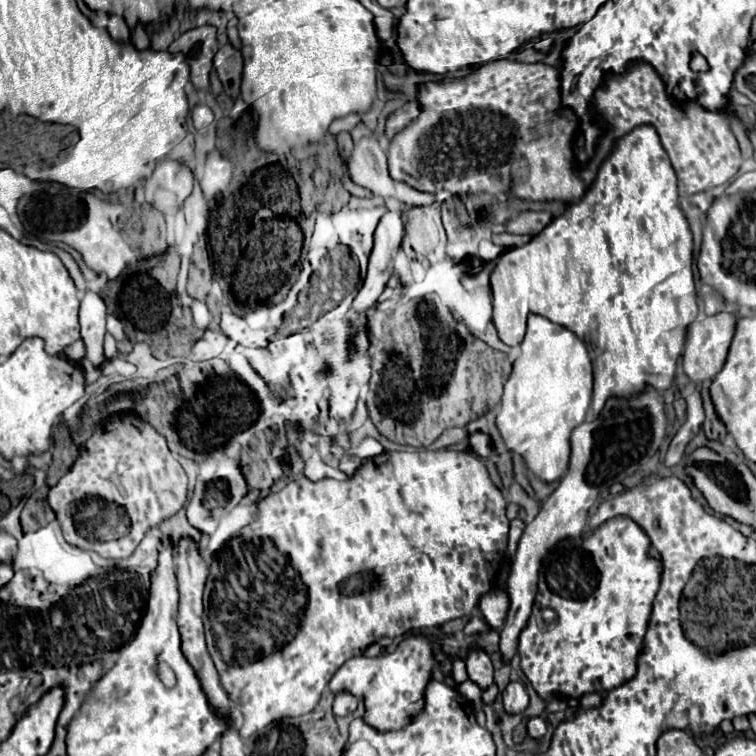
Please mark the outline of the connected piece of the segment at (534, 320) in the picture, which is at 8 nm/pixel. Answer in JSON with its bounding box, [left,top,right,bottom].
[497,314,593,482]

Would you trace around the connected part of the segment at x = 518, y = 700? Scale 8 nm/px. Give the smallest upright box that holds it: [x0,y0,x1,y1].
[503,682,529,714]

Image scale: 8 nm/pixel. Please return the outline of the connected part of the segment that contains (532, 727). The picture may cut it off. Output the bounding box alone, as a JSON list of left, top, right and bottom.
[527,716,547,740]

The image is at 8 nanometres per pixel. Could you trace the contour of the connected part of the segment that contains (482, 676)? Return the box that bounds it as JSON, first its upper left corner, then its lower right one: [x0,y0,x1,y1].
[467,650,493,690]

